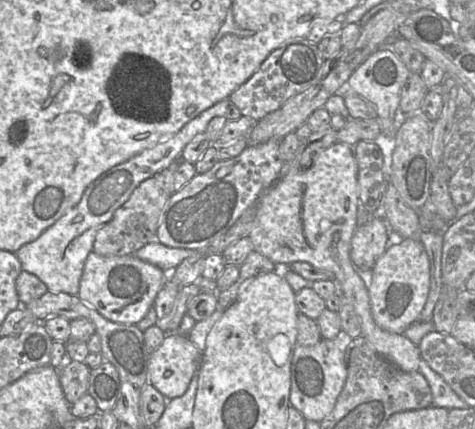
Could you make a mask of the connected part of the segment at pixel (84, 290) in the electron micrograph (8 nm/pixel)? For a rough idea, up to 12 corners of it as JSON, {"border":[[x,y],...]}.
{"border":[[135,255],[86,258],[77,296],[136,325],[166,278]]}

